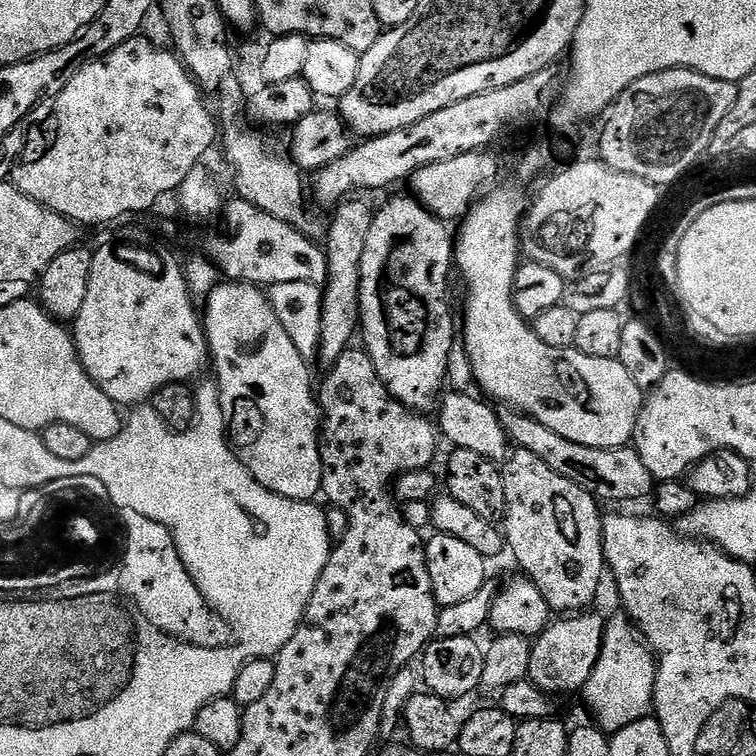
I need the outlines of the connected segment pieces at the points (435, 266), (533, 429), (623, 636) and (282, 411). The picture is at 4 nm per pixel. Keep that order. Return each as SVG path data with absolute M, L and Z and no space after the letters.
M411 195L396 196L393 200L385 202L381 208L375 209L370 235L366 238L366 251L362 253L362 274L360 275L360 314L358 317L358 328L364 332L363 351L374 362L374 370L378 370L378 378L390 390L390 394L398 402L402 402L407 408L415 408L421 414L428 414L437 407L438 397L441 395L440 387L444 388L448 379L448 363L452 347L458 343L458 324L452 321L452 308L448 305L448 275L454 272L454 236L448 233L449 225L439 220L434 214L430 214L420 204L420 201Z
M499 405L497 416L509 439L517 447L526 448L532 454L537 454L538 458L542 458L542 462L546 462L546 466L550 466L550 470L554 470L554 474L562 474L562 478L570 478L570 482L582 486L582 490L595 496L597 501L640 500L643 496L653 495L652 474L646 468L646 462L642 462L635 447L600 448L571 442L549 427L542 426L536 419L508 405Z
M619 614L604 626L604 645L598 662L582 689L597 725L611 734L630 726L630 722L645 719L654 708L656 661L653 649L642 639L627 615Z
M220 282L208 293L206 303L208 305L202 308L202 323L204 334L208 338L210 364L213 369L216 367L214 380L220 390L220 405L222 406L222 414L226 421L228 438L233 452L236 453L236 457L242 462L242 466L246 466L246 470L250 470L252 477L262 486L266 486L266 490L270 490L282 498L315 501L317 499L316 495L319 497L322 492L320 487L322 482L322 458L320 457L322 421L320 419L320 401L314 391L314 384L312 388L312 376L308 373L309 361L298 350L298 346L294 346L287 327L278 322L278 314L274 314L272 304L268 301L268 292L263 287L243 282Z

